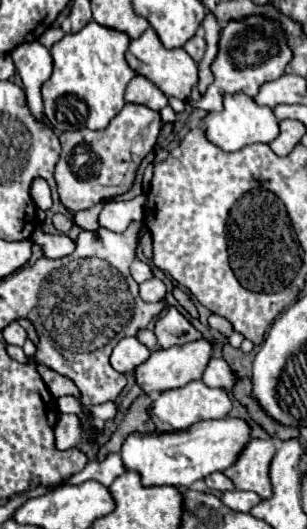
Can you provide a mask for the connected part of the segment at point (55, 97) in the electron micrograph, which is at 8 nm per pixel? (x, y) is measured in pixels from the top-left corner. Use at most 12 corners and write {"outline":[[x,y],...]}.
{"outline":[[92,20],[50,48],[54,132],[104,130],[136,76],[128,34]]}

